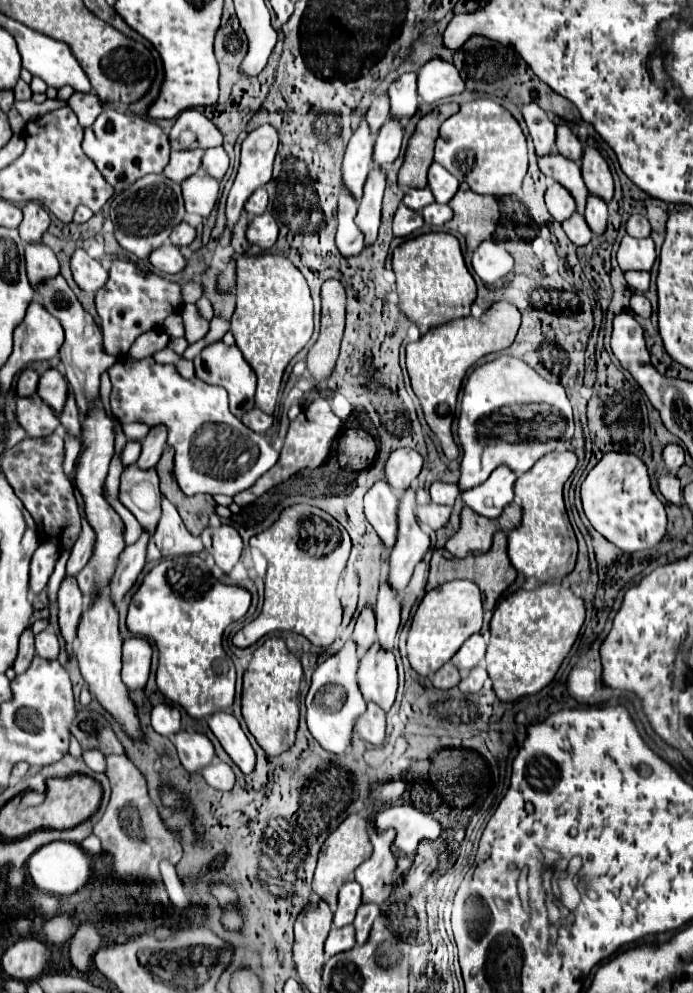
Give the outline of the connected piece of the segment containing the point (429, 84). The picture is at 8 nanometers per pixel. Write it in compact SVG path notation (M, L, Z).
M440 57L430 59L418 71L418 95L426 103L434 103L438 99L458 95L464 89L466 89L466 85L464 85L464 79L460 77L458 69Z

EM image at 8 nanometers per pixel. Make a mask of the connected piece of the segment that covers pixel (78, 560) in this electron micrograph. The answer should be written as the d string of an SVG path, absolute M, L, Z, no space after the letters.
M80 509L82 513L82 539L78 539L78 543L74 545L68 563L66 563L66 577L76 577L78 571L86 565L86 561L90 559L90 545L94 545L94 533L90 533L90 525L86 525L86 517L84 517L84 509Z

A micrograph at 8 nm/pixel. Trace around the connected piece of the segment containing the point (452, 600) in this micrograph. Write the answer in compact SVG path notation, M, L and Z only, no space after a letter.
M450 581L428 591L420 601L412 627L408 631L408 661L412 669L424 677L436 673L452 655L462 647L462 643L478 633L482 627L482 597L478 585L472 581Z

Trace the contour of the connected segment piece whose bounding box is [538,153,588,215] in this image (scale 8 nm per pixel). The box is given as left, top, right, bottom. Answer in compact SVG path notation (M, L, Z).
M554 153L554 157L540 157L538 165L540 165L540 171L548 179L554 179L564 189L568 189L568 193L576 201L576 211L580 215L584 215L584 207L586 207L586 199L588 199L588 189L586 189L586 185L582 181L580 165L576 161L566 161L566 159L558 157L558 153Z

